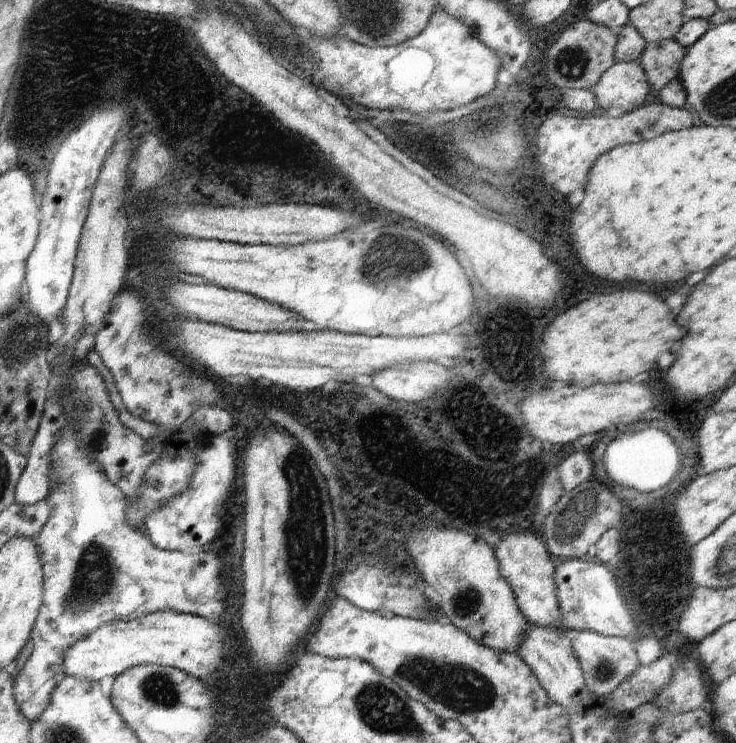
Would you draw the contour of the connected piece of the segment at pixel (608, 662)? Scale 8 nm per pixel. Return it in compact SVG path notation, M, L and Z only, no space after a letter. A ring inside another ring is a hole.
M579 630L572 638L571 643L576 656L579 658L579 665L581 666L586 688L589 693L597 697L611 693L640 665L630 638L605 637L597 632Z

